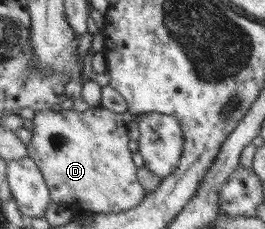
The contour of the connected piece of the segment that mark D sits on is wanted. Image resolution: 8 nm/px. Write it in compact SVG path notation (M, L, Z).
M102 105L89 107L84 112L65 111L59 108L35 113L32 138L27 144L27 156L30 157L42 171L42 176L48 185L51 203L62 202L72 204L90 213L126 212L138 206L146 191L137 177L137 167L132 161L132 153L128 148L128 130L122 113L105 109Z

